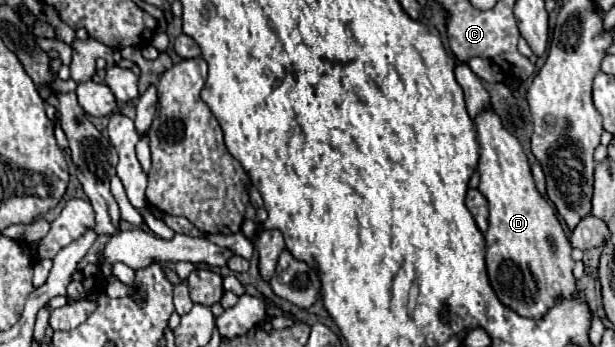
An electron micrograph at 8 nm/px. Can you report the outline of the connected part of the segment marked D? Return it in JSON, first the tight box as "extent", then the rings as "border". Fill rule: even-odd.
{"extent":[474,108,576,318],"border":[[[488,108],[474,118],[480,144],[480,186],[490,204],[490,224],[486,238],[486,270],[498,300],[520,316],[542,318],[550,306],[576,290],[572,276],[572,246],[556,218],[550,202],[538,192],[528,158],[504,126],[500,116]]]}

